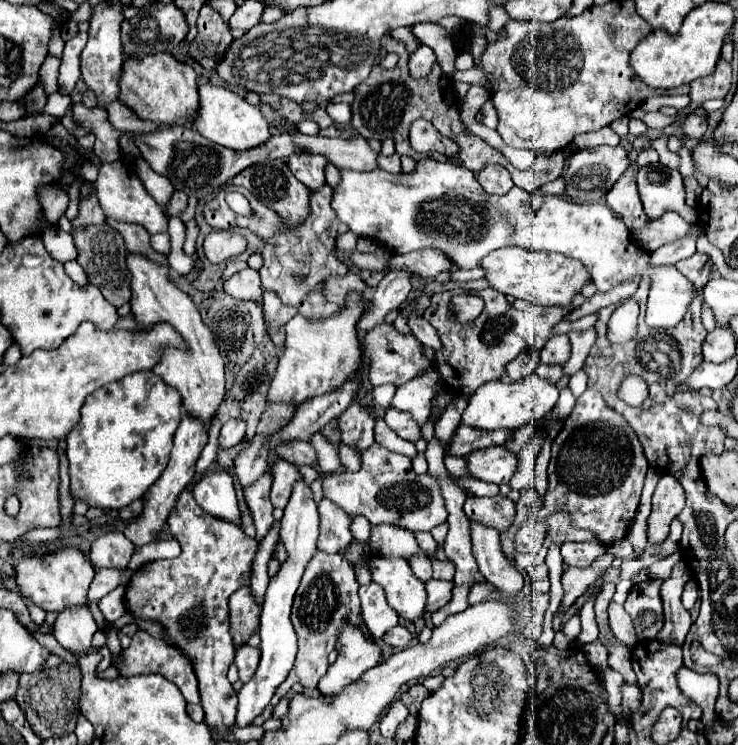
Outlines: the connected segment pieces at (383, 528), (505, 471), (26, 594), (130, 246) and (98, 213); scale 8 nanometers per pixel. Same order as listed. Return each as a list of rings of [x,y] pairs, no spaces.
[[[393,524],[371,526],[369,546],[375,554],[401,556],[401,558],[407,558],[407,560],[413,554],[421,552],[421,548],[415,540],[415,534],[407,532],[407,528],[399,528],[399,526],[393,526]]]
[[[491,446],[485,450],[471,452],[465,462],[471,478],[493,484],[507,484],[515,472],[517,456],[507,452],[503,446]]]
[[[63,548],[57,554],[45,558],[23,558],[15,568],[15,582],[23,598],[29,598],[35,606],[43,608],[45,612],[59,612],[67,606],[85,604],[87,590],[93,582],[95,568],[89,558],[79,548]]]
[[[107,220],[109,226],[115,226],[115,230],[123,236],[125,246],[129,252],[141,252],[145,256],[149,256],[151,260],[159,262],[159,264],[167,264],[167,256],[157,254],[151,246],[149,246],[149,232],[145,228],[139,228],[139,224],[119,224],[117,220]]]
[[[91,184],[91,194],[79,202],[79,214],[71,224],[75,228],[89,226],[89,224],[105,224],[103,210],[99,208],[99,200],[95,196],[95,184]]]

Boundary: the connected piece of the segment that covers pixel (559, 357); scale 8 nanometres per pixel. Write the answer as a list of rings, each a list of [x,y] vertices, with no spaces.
[[[565,334],[553,336],[541,350],[543,364],[565,364],[569,360],[569,338]]]

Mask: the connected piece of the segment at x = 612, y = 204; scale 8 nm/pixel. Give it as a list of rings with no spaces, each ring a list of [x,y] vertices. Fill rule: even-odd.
[[[623,176],[615,182],[615,186],[607,192],[609,208],[627,224],[627,228],[643,228],[647,224],[647,216],[643,212],[635,178]]]

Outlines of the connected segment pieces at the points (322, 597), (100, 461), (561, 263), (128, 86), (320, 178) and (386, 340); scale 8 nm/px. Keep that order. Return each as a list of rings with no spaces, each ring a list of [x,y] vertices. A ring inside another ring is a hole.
[[[315,552],[311,562],[307,564],[299,590],[295,594],[293,602],[293,612],[291,612],[291,622],[299,638],[299,654],[295,658],[295,666],[289,672],[287,680],[277,688],[273,700],[269,706],[263,710],[261,716],[255,718],[255,724],[261,726],[265,720],[273,718],[273,708],[275,704],[291,692],[295,684],[301,684],[303,688],[315,690],[319,684],[319,678],[327,672],[327,656],[331,650],[337,646],[337,634],[343,626],[343,618],[349,618],[351,622],[359,624],[361,622],[361,606],[359,606],[359,596],[357,596],[357,580],[353,574],[353,566],[341,556],[341,554],[325,554],[325,552]]]
[[[151,370],[129,374],[87,396],[79,424],[75,424],[75,428],[67,434],[71,496],[87,506],[103,510],[117,510],[129,506],[137,498],[143,498],[169,462],[173,434],[181,422],[181,414],[183,404],[175,388],[163,384],[163,380],[159,380],[159,376]]]
[[[517,246],[487,254],[479,266],[485,270],[485,280],[491,288],[539,306],[567,306],[571,304],[573,296],[579,294],[581,288],[591,280],[589,272],[579,260],[571,260],[555,252],[529,252]]]
[[[157,52],[145,58],[125,58],[123,72],[119,78],[119,102],[129,106],[141,120],[151,120],[155,124],[187,124],[199,108],[197,76],[191,66],[179,62],[169,52]]]
[[[297,152],[295,156],[287,158],[289,170],[309,188],[317,190],[325,184],[325,164],[327,158],[315,156],[311,152]]]
[[[387,322],[377,324],[375,330],[363,334],[363,346],[365,346],[367,362],[369,362],[367,378],[373,386],[381,386],[381,384],[401,386],[407,380],[413,380],[415,376],[419,376],[431,368],[431,362],[423,354],[423,346],[419,344],[419,340],[411,338],[409,334],[397,332],[397,328],[393,324],[387,324]]]

